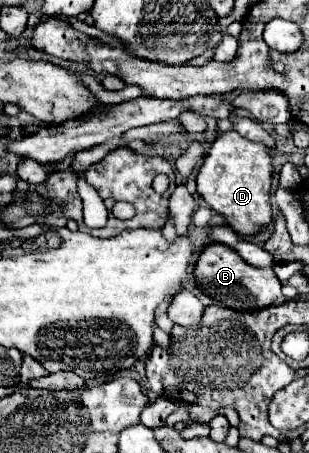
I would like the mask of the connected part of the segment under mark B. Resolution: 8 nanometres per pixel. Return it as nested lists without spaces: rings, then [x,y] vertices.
[[[217,242],[201,252],[195,264],[195,282],[203,294],[215,298],[225,308],[237,312],[257,312],[287,302],[287,298],[281,292],[281,282],[275,276],[273,268],[253,268],[235,250]]]

